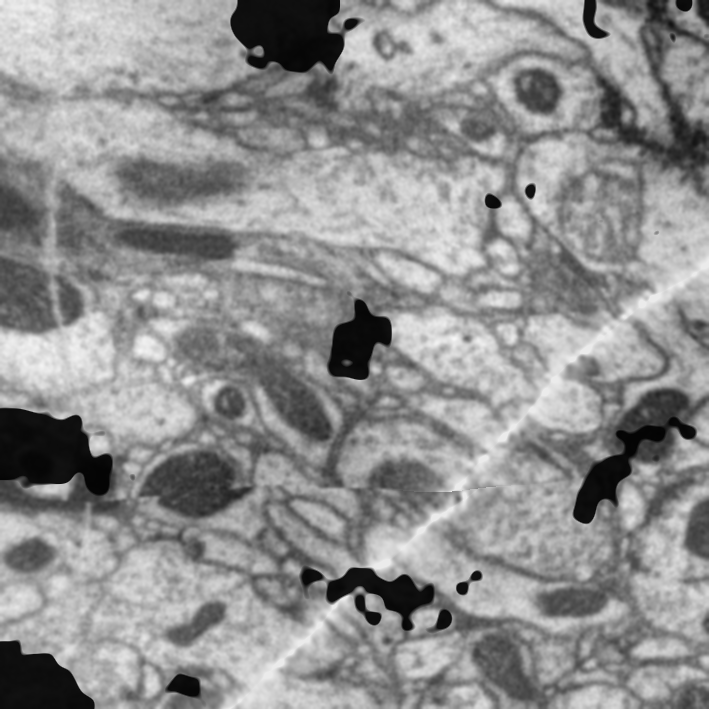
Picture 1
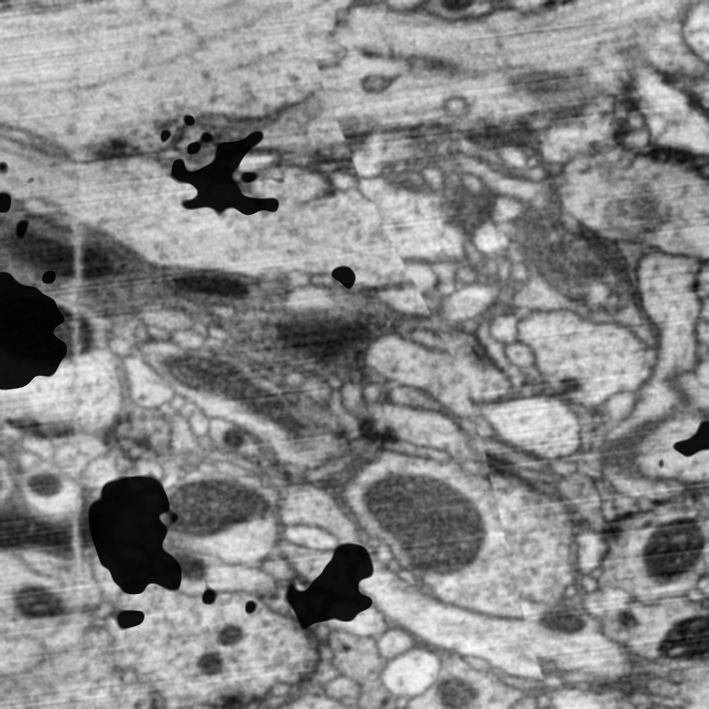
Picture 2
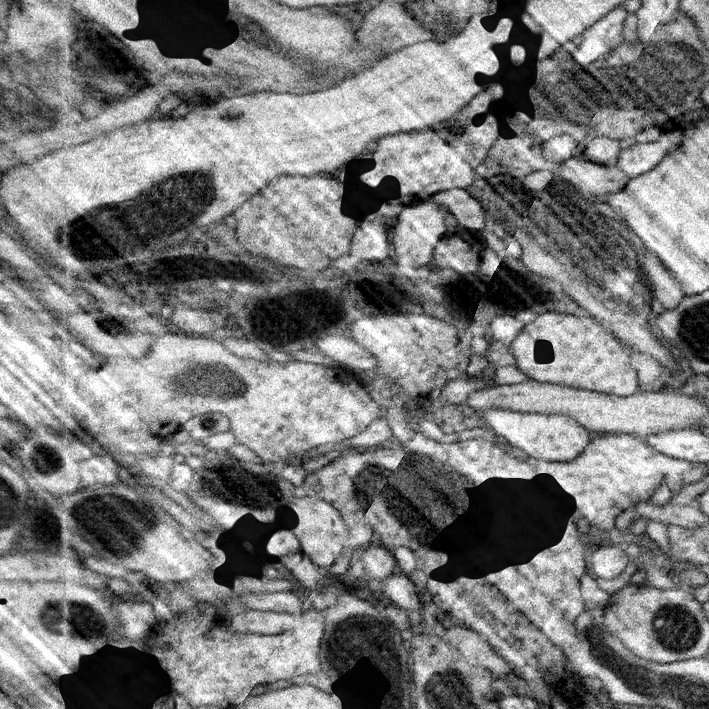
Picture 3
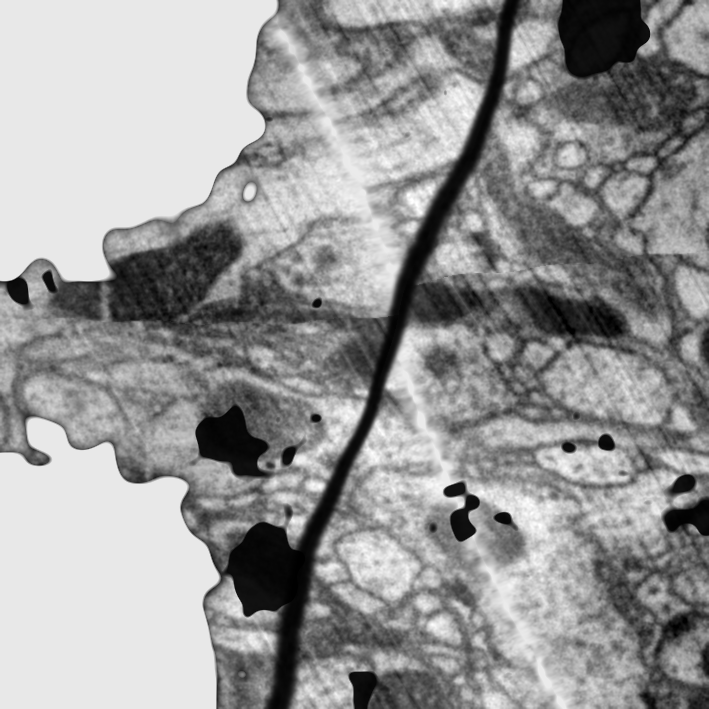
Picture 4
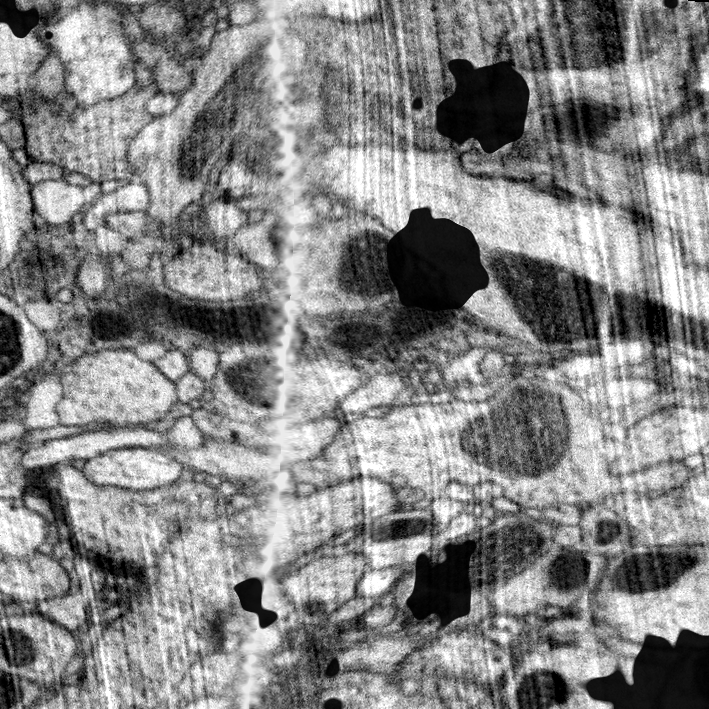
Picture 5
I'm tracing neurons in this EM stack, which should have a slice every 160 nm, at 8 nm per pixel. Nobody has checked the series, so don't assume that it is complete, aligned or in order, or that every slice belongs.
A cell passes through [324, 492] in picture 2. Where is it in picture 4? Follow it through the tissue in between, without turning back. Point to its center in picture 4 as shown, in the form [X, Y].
[381, 565]

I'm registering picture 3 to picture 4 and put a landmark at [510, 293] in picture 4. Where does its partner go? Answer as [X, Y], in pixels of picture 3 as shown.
[473, 286]

